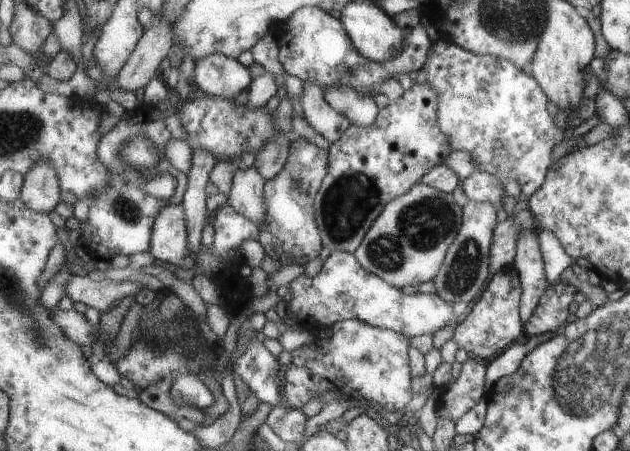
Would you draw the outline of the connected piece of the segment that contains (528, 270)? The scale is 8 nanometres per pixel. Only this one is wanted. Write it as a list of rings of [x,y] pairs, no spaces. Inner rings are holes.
[[[532,230],[520,231],[513,267],[520,275],[524,289],[520,314],[526,324],[537,307],[539,297],[548,286],[539,242]]]

